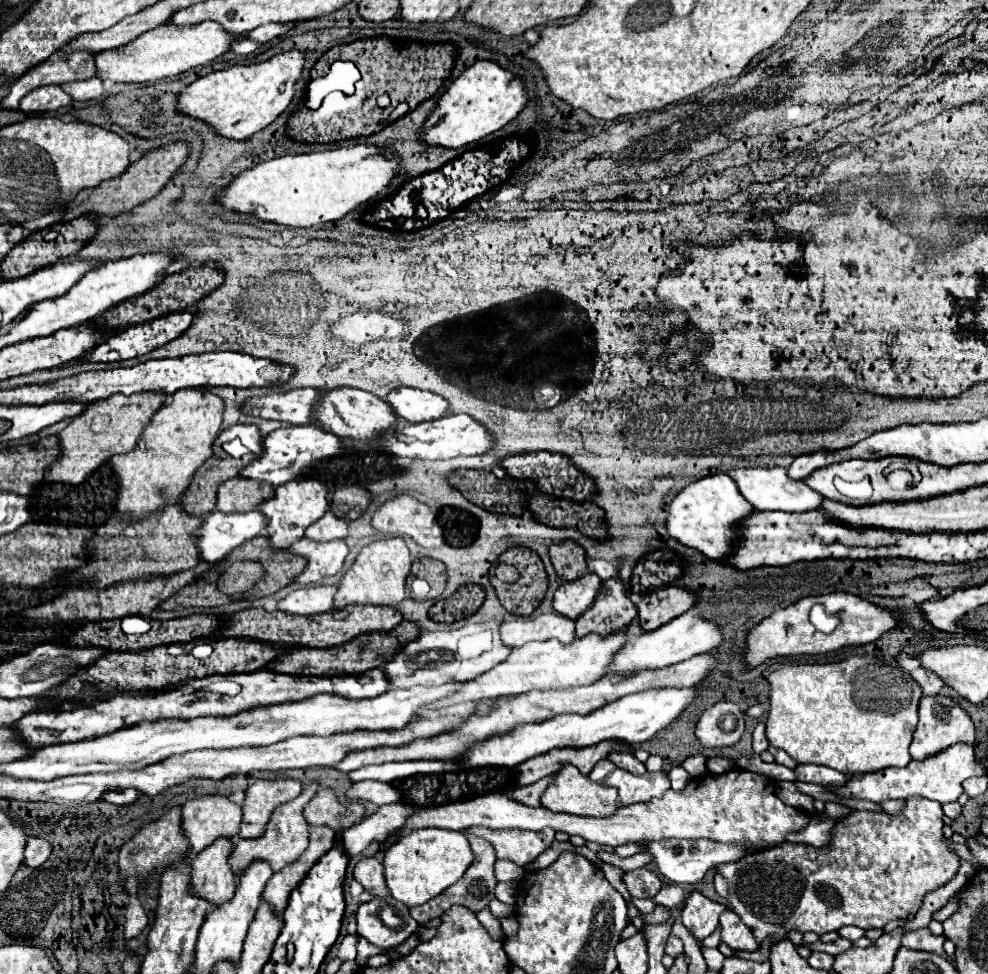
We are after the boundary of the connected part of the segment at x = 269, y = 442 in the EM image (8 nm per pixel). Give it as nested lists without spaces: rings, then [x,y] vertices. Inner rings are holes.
[[[314,425],[276,429],[264,437],[262,449],[264,449],[262,455],[244,467],[240,471],[240,477],[258,479],[258,481],[266,481],[272,485],[282,485],[286,481],[296,479],[302,473],[302,469],[308,469],[326,457],[334,457],[334,455],[344,453],[344,447],[340,445],[340,439],[336,435],[324,433],[322,429],[316,429]]]

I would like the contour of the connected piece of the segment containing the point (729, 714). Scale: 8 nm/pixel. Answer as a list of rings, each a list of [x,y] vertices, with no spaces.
[[[720,701],[708,707],[696,723],[696,737],[704,747],[734,745],[740,741],[742,733],[744,713],[738,709],[736,703],[730,701]]]

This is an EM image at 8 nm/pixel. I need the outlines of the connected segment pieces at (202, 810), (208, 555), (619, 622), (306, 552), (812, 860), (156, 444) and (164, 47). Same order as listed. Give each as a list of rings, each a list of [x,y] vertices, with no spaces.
[[[198,797],[182,807],[180,829],[190,841],[190,853],[198,855],[218,837],[234,839],[240,833],[242,809],[228,797]]]
[[[212,511],[204,515],[202,525],[194,531],[200,559],[206,563],[216,563],[244,541],[256,537],[264,527],[266,517],[260,511],[230,515]]]
[[[606,579],[590,605],[590,609],[576,621],[576,639],[596,633],[608,637],[624,631],[636,617],[636,605],[630,601],[628,591],[620,579]]]
[[[306,537],[288,547],[292,555],[300,555],[306,559],[306,567],[300,575],[294,577],[294,583],[316,583],[322,577],[336,575],[342,569],[342,563],[348,555],[348,545],[340,539],[328,543],[314,543]]]
[[[908,797],[904,809],[896,815],[886,811],[852,811],[850,817],[836,825],[832,841],[824,849],[778,845],[752,853],[752,857],[744,857],[744,861],[720,865],[714,879],[716,893],[728,899],[748,927],[762,931],[758,933],[760,941],[764,937],[788,937],[790,929],[800,933],[812,931],[816,935],[838,931],[844,925],[882,929],[888,921],[916,915],[924,897],[946,885],[958,873],[962,859],[944,841],[942,813],[942,803],[924,797]]]
[[[180,389],[170,403],[160,407],[144,427],[136,447],[124,455],[114,455],[110,469],[118,477],[120,493],[116,513],[120,517],[144,519],[180,501],[192,473],[212,457],[212,443],[222,425],[222,399],[200,389]]]
[[[206,19],[198,25],[180,27],[180,25],[162,25],[156,27],[144,35],[140,35],[136,41],[122,45],[118,49],[102,51],[96,57],[96,67],[100,79],[112,79],[120,83],[144,83],[144,81],[156,81],[156,79],[168,79],[176,77],[192,67],[206,65],[224,53],[230,51],[230,45],[234,41],[246,39],[248,33],[230,33],[220,27],[220,23]]]

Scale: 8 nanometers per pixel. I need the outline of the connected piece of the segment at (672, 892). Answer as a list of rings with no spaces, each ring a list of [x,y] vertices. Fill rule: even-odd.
[[[664,883],[662,885],[662,889],[658,891],[658,895],[652,899],[656,905],[662,905],[662,907],[668,907],[668,909],[672,909],[672,907],[676,907],[678,903],[682,903],[686,899],[686,893],[684,893],[684,889],[680,887],[680,885],[668,885],[668,883]]]

